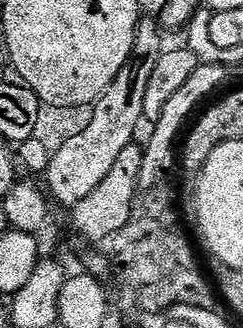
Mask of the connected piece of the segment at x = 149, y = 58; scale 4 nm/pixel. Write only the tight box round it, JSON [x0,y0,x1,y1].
[45,17,165,208]

